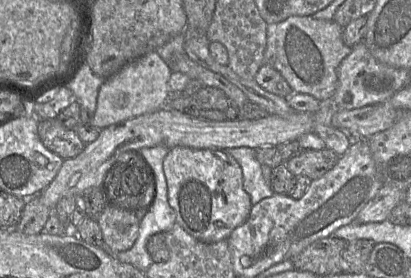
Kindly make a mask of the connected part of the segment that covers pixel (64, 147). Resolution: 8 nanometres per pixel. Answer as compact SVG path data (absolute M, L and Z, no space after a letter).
M56 118L39 120L38 135L49 151L64 160L76 157L85 147L77 133L65 127Z

